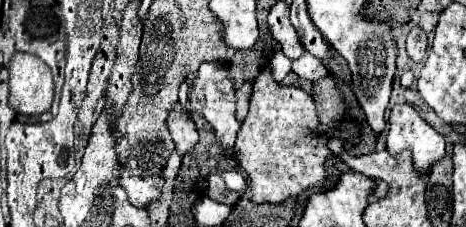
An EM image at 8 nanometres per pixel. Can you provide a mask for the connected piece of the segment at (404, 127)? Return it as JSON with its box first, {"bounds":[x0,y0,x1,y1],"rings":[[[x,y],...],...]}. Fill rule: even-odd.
{"bounds":[386,103,445,172],"rings":[[[407,103],[394,106],[389,117],[386,148],[391,154],[411,150],[419,172],[431,170],[431,162],[445,156],[445,138],[427,124]]]}

